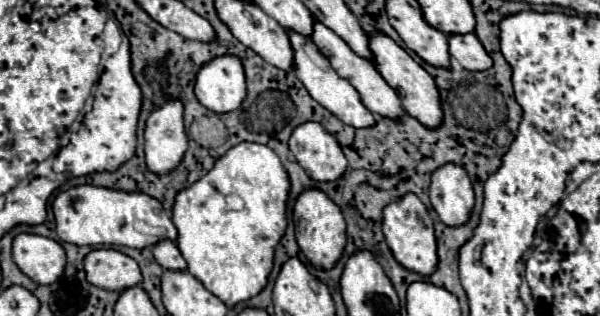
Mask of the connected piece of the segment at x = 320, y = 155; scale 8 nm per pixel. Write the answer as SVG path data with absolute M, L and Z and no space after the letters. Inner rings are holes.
M317 122L297 126L291 134L289 150L315 182L339 180L347 170L341 146Z

